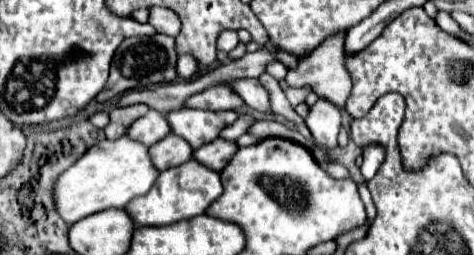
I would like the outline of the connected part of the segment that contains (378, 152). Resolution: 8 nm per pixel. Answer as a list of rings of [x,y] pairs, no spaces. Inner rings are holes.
[[[367,144],[363,146],[363,164],[361,164],[361,174],[365,180],[371,180],[379,166],[383,164],[385,160],[385,150],[381,144]]]

